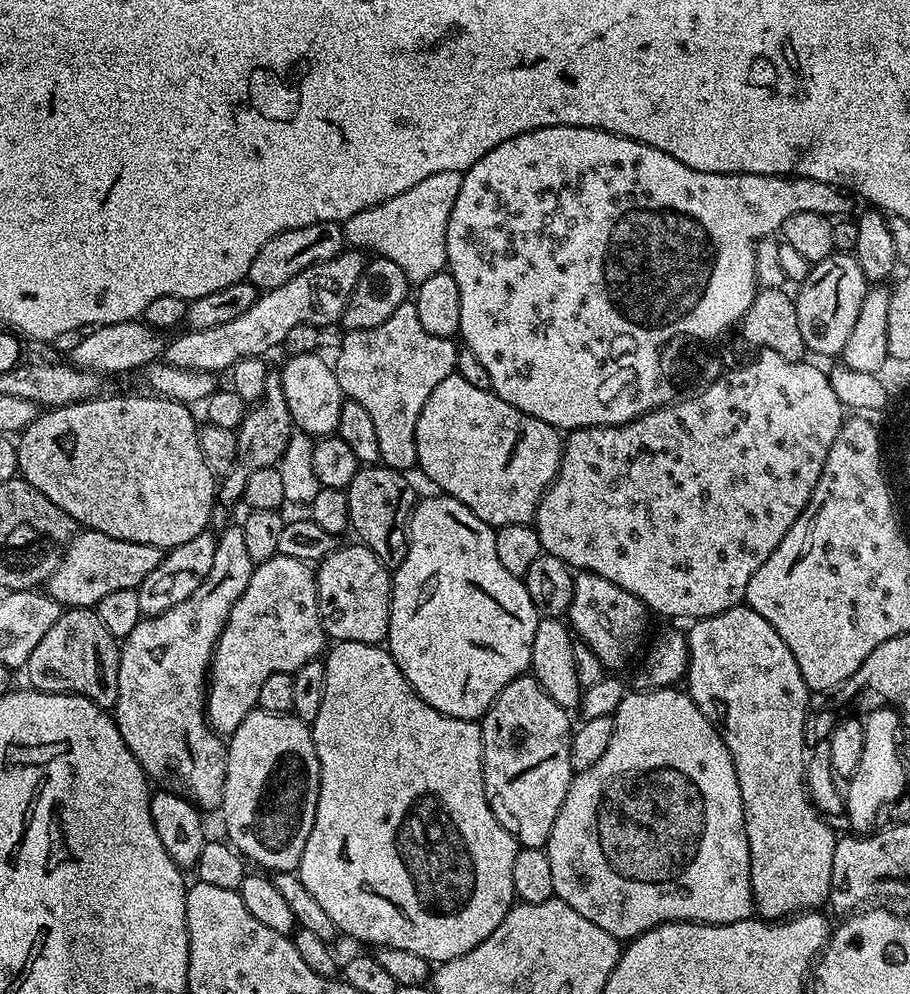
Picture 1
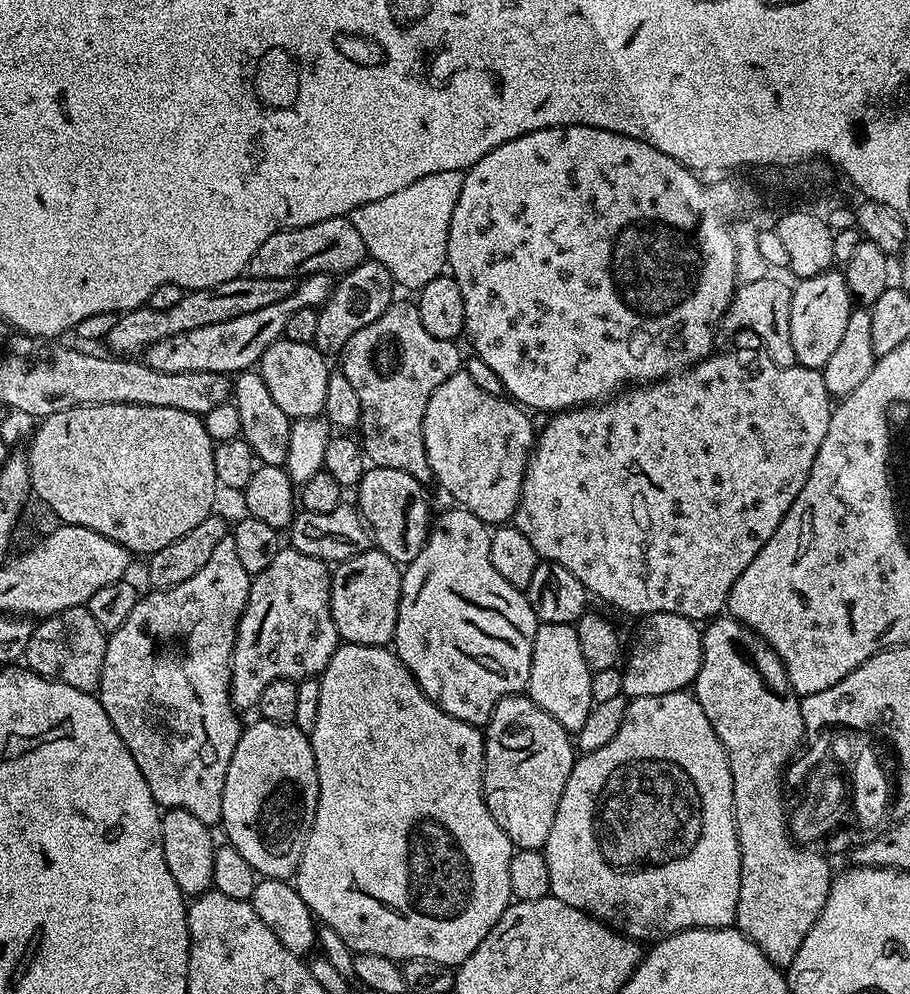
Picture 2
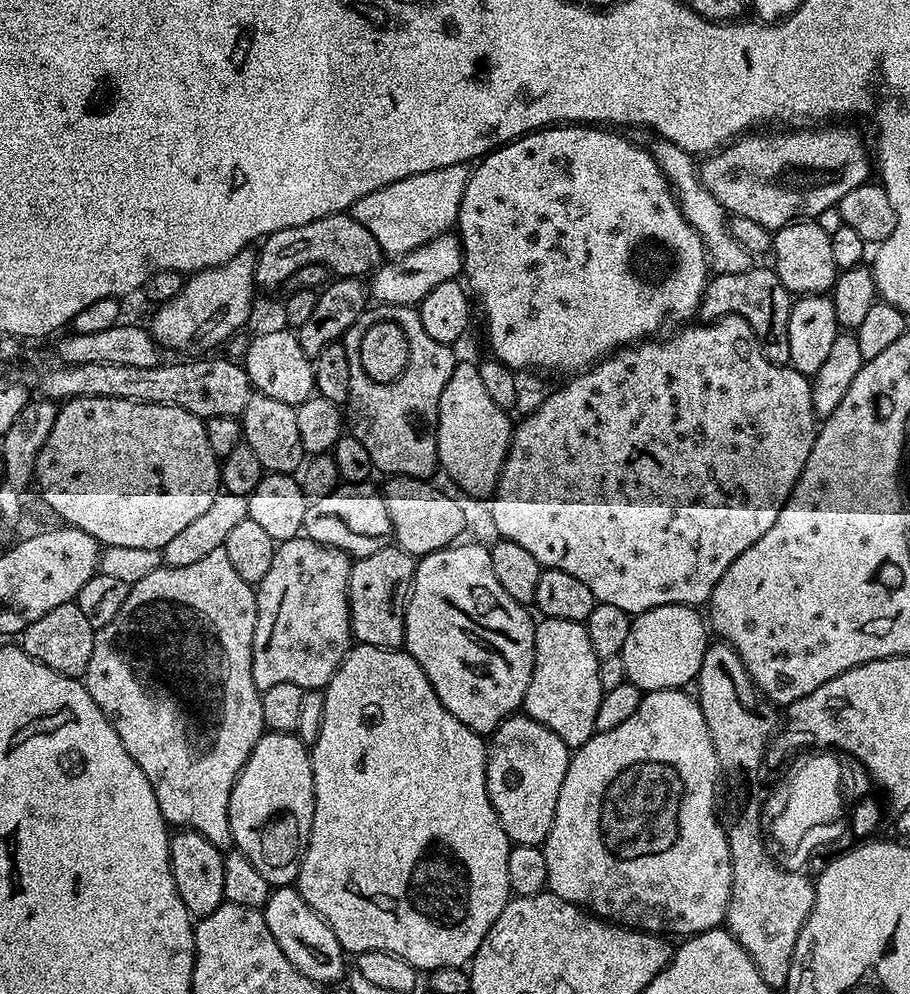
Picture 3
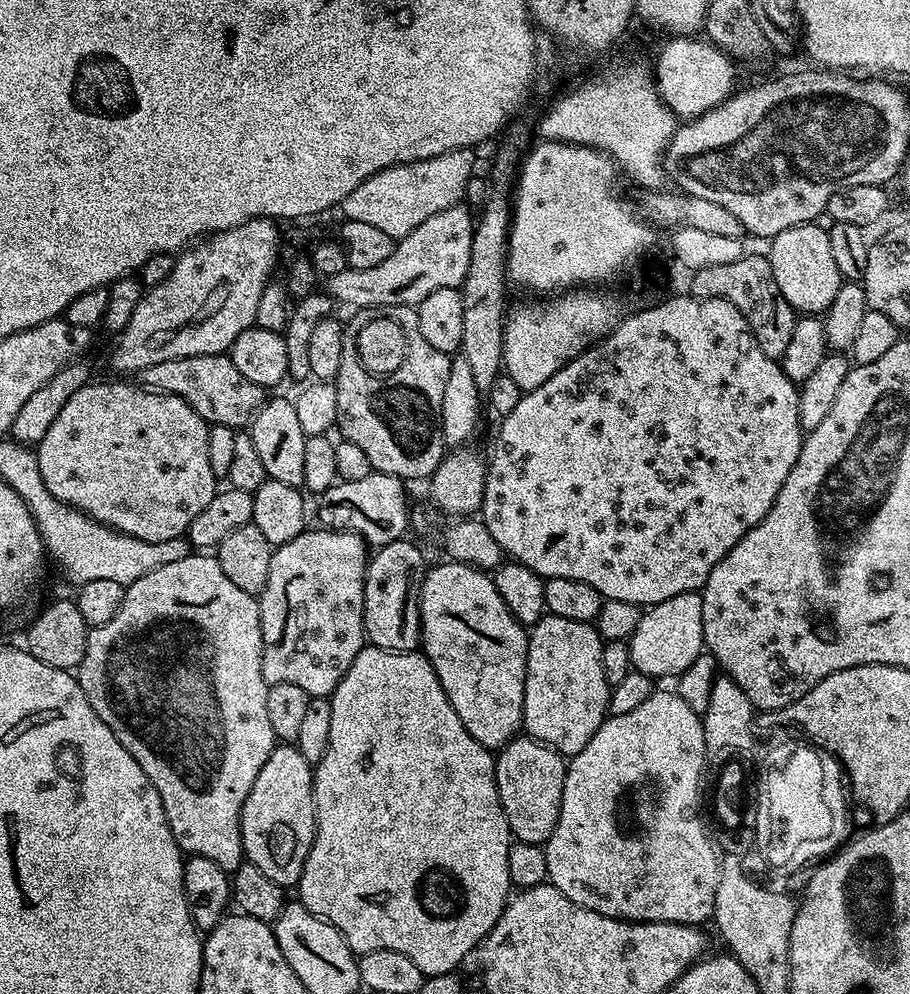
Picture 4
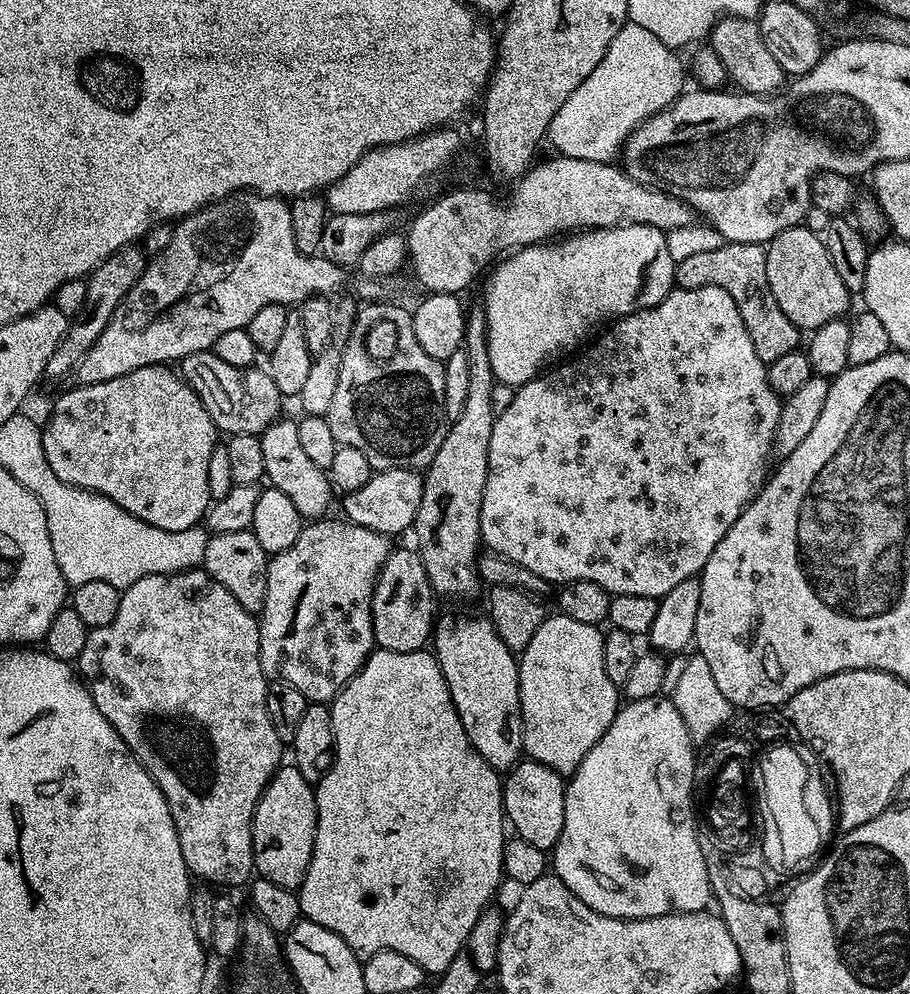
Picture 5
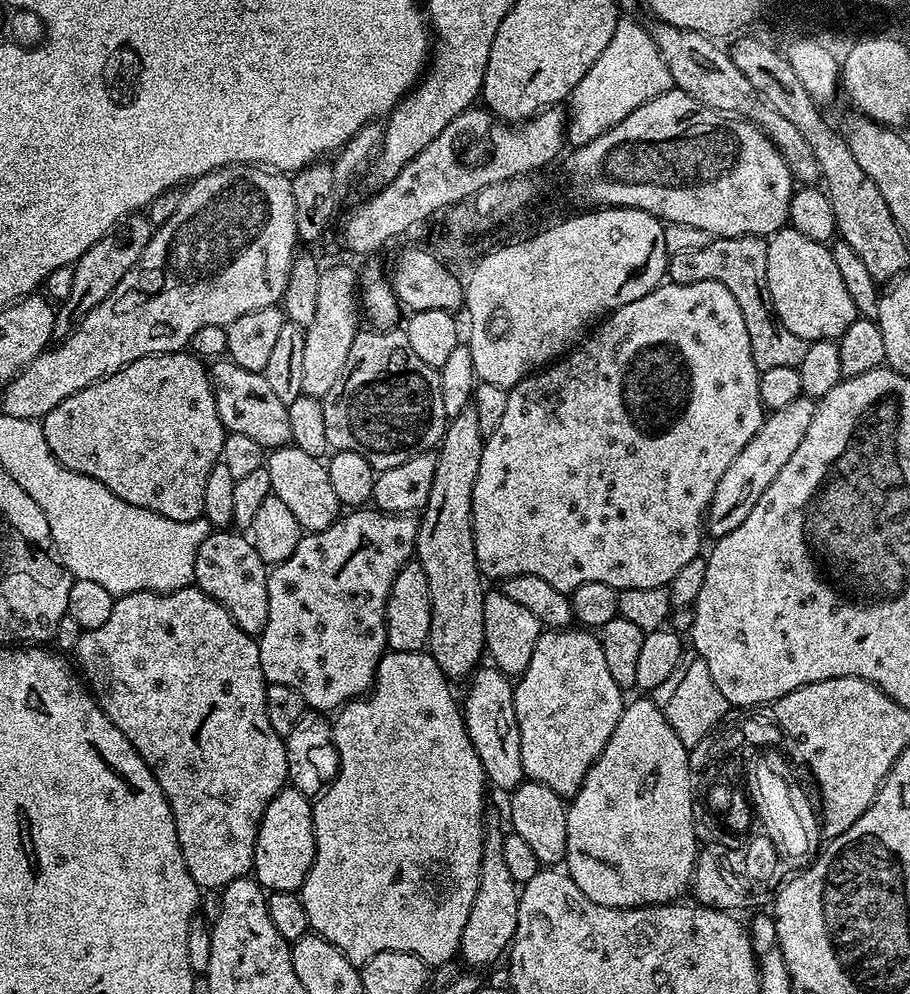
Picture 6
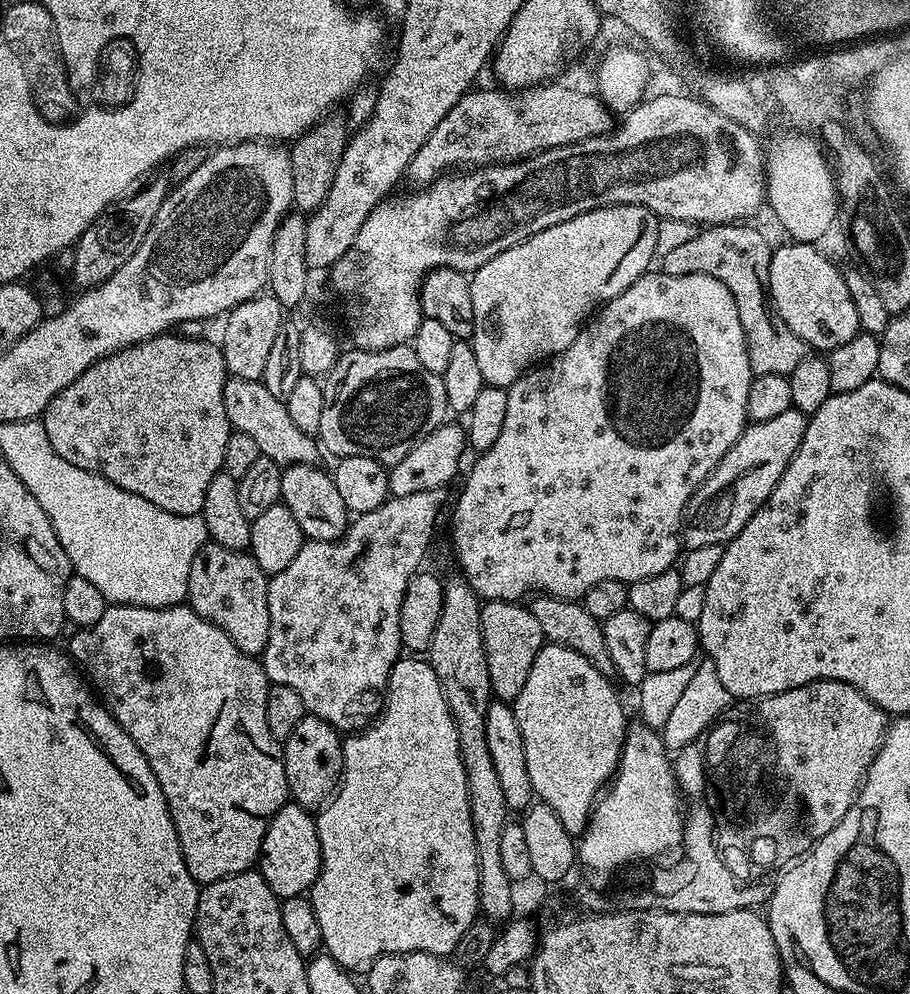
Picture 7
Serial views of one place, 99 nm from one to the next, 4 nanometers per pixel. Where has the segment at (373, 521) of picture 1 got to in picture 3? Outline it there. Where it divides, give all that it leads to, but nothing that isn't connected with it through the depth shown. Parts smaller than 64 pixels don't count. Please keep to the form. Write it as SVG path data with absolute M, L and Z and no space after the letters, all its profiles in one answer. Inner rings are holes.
M393 476L382 488L384 509L390 518L392 540L395 547L417 558L428 556L457 543L464 532L464 508L452 496L435 488L428 480L415 480L409 476Z

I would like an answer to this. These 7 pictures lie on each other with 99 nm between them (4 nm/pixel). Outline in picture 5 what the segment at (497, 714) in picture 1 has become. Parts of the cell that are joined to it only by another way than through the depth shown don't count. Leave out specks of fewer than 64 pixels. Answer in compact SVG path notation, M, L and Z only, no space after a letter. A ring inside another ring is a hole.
M521 759L512 765L510 771L503 777L504 815L517 837L530 846L538 846L545 850L556 847L562 834L562 822L566 814L565 777L550 770L550 766L542 766L542 762Z

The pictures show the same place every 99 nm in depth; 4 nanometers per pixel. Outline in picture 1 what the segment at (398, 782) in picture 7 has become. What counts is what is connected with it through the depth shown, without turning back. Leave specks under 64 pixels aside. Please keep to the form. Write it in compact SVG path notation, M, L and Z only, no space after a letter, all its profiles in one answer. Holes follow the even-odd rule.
M342 640L333 643L327 649L323 661L324 669L326 670L326 690L322 694L322 706L318 710L318 718L314 718L314 722L310 726L312 737L314 738L314 746L318 754L318 762L320 763L320 793L316 803L314 826L310 830L310 838L306 838L306 846L302 850L302 858L300 859L300 867L298 869L302 886L306 886L306 890L310 890L310 894L314 894L314 899L318 902L318 906L322 906L322 910L326 910L326 914L330 914L330 922L334 922L334 926L343 935L345 932L346 935L353 936L354 939L361 940L364 944L372 944L371 946L393 948L394 950L410 950L410 954L418 954L430 962L443 962L458 958L462 954L474 950L474 946L478 946L483 940L490 938L490 934L494 934L494 930L504 921L506 914L514 906L516 894L514 890L514 870L512 867L514 866L518 845L514 837L500 825L498 818L494 818L494 814L486 802L486 794L484 793L484 739L480 733L481 725L474 720L450 718L446 714L434 710L434 706L427 704L414 690L414 686L410 686L410 682L402 674L402 670L398 670L398 666L394 662L394 658L389 654L387 647L378 644L367 644L366 642L346 642Z

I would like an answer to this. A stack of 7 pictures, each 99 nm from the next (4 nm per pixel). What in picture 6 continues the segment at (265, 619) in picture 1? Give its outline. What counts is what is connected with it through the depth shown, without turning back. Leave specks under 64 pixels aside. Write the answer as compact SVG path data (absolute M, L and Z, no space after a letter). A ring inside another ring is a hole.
M368 510L349 511L347 513L349 516L347 514L341 515L326 530L301 535L294 554L290 554L290 558L286 558L286 562L275 565L268 573L270 614L266 618L266 626L263 632L259 633L258 636L262 674L268 684L281 684L282 686L290 686L290 690L298 690L298 694L302 694L305 705L321 714L328 714L333 710L343 708L349 700L363 697L375 685L376 671L380 665L380 659L384 657L388 648L384 607L388 601L390 586L394 586L394 578L398 574L398 570L402 570L402 566L413 559L416 551L416 525L418 520L415 515L396 515L394 512L379 510L364 511Z

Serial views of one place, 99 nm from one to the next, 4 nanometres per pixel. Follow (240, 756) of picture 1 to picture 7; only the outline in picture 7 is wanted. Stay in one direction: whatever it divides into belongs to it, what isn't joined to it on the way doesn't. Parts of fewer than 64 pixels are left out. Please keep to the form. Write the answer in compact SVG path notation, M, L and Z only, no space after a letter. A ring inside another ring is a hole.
M295 802L284 804L268 823L262 838L258 871L278 897L303 896L320 873L320 843L313 813Z

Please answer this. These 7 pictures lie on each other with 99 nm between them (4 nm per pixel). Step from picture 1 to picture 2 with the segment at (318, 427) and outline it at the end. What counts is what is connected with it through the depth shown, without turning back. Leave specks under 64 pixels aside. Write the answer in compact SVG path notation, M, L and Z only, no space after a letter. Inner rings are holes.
M285 338L276 340L263 352L263 356L258 365L258 371L266 386L269 387L274 402L281 407L282 412L289 419L304 419L323 413L326 402L327 383L331 372L330 365L327 364L326 360L325 353L317 350L314 344L294 342Z

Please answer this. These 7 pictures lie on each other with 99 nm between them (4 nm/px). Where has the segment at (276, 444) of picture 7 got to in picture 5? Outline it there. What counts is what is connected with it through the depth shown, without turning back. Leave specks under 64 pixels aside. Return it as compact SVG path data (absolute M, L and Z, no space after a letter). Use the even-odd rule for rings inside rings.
M212 350L195 352L179 361L178 372L182 379L198 394L202 406L224 434L250 434L259 436L281 415L282 397L267 371L256 366L239 368L222 361Z

